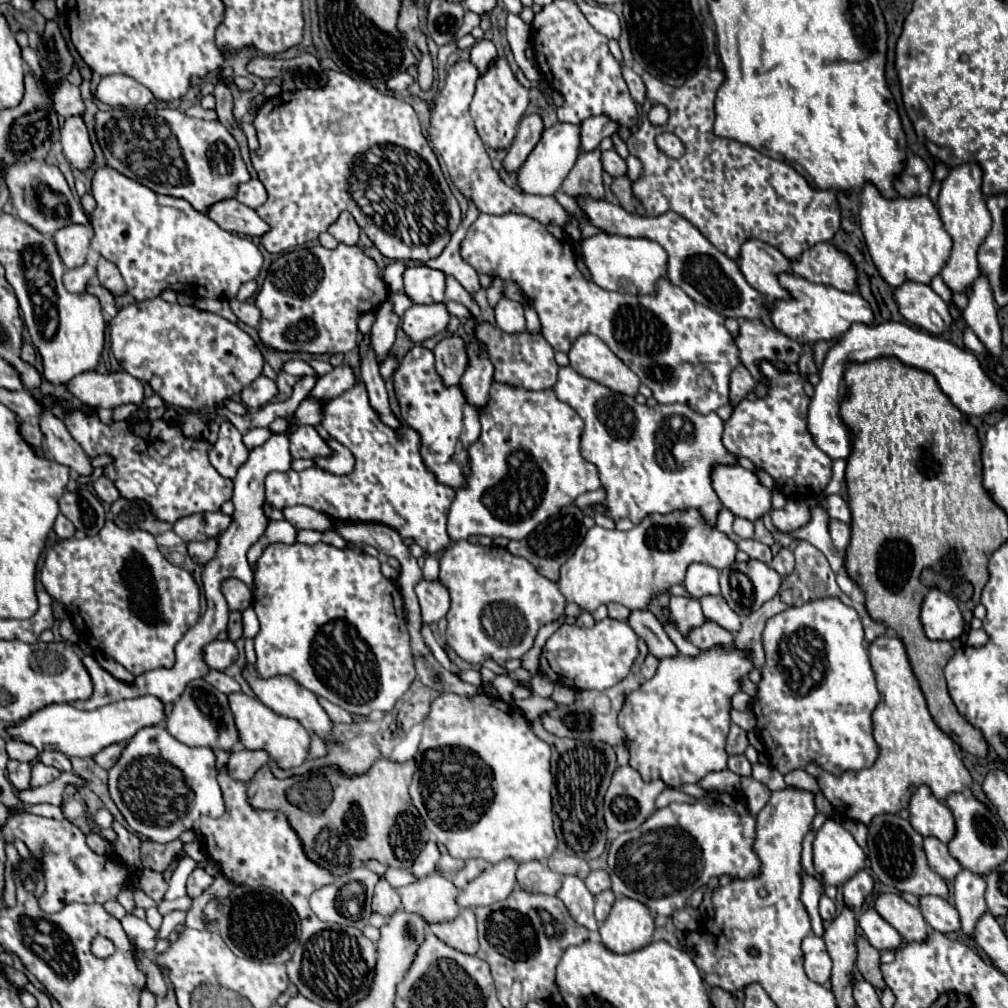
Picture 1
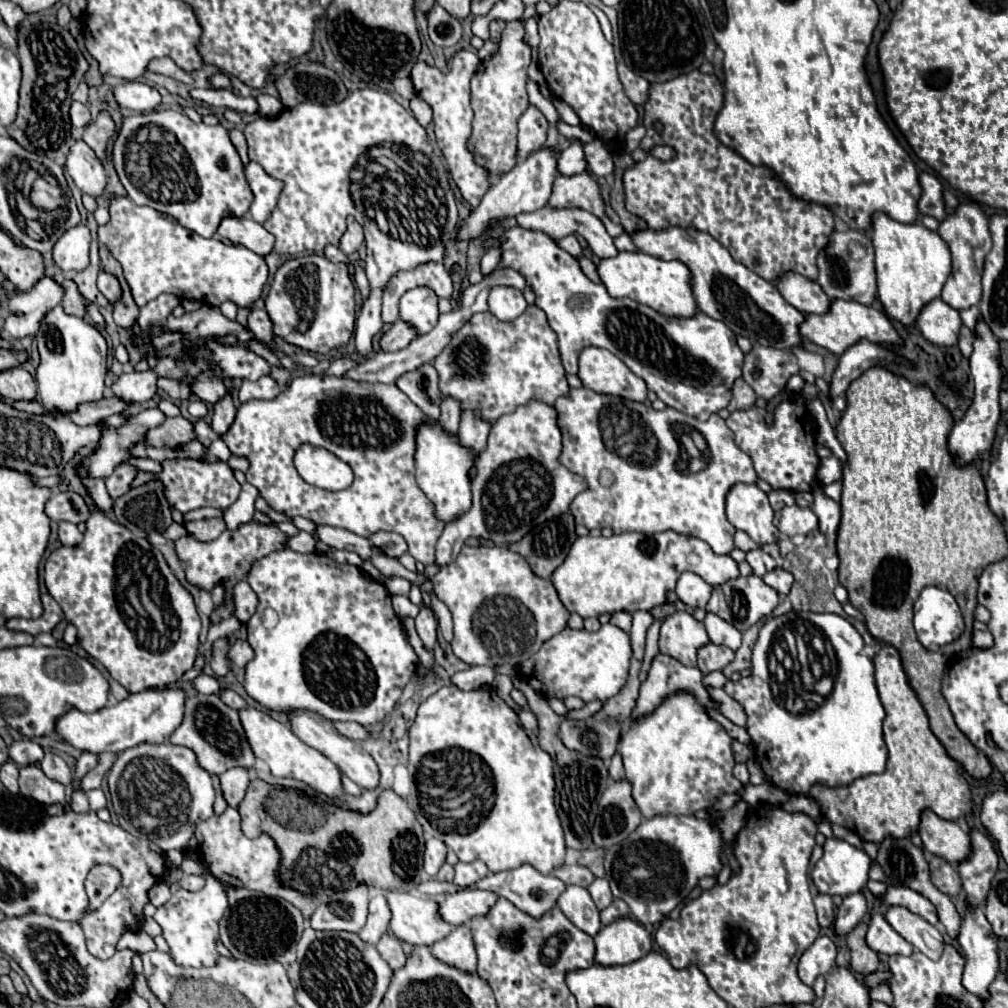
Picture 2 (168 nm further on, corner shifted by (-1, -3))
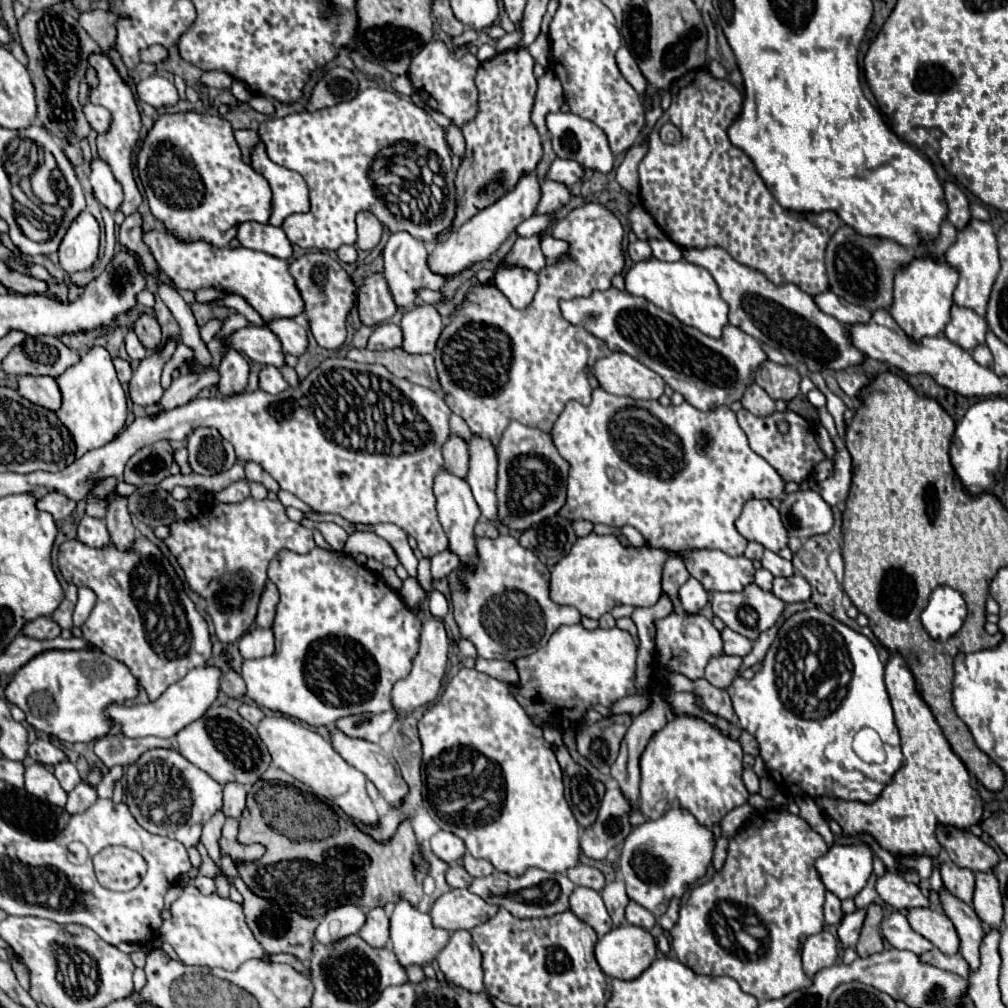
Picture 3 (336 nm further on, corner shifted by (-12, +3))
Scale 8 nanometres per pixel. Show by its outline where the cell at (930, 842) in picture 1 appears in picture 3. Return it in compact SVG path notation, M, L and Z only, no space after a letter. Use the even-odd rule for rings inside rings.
M944 862L940 866L940 874L942 874L944 888L950 894L954 894L966 904L972 904L972 894L974 894L974 872L972 870L960 868L954 862Z

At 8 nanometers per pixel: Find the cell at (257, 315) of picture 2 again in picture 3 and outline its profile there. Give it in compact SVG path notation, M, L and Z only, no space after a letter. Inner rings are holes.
M274 320L268 324L274 334L280 338L284 352L300 358L308 348L308 334L302 324L296 320Z

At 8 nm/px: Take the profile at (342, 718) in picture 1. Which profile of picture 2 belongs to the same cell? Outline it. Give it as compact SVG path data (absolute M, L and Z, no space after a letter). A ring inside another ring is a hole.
M335 722L335 728L343 734L343 736L347 736L347 738L351 738L351 740L365 740L367 736L369 736L369 732L361 726L361 724L357 724L357 722Z

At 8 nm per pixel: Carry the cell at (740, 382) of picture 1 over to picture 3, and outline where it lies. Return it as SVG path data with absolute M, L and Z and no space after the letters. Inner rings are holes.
M752 384L752 386L746 390L746 394L744 394L744 398L742 398L742 406L744 406L748 412L752 412L754 416L762 416L762 418L776 412L774 400L772 400L758 384Z

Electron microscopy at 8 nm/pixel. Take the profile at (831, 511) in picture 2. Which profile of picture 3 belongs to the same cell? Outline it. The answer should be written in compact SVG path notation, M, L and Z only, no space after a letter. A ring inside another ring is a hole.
M822 408L820 410L820 422L826 422L826 430L834 442L834 472L832 476L828 476L822 484L820 484L820 496L830 504L830 506L842 506L844 500L848 498L848 490L850 490L850 482L852 482L852 462L850 462L850 454L844 446L844 440L836 434L836 428L832 422L832 416Z

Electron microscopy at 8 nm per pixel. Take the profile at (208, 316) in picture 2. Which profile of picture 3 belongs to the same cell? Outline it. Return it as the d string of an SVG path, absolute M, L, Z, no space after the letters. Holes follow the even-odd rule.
M170 340L168 346L164 346L162 350L154 352L152 356L148 356L140 362L138 370L134 372L134 376L130 380L130 398L134 404L152 406L162 398L164 390L160 386L160 372L162 372L162 366L166 364L166 360L172 358L174 350L176 350L176 342Z

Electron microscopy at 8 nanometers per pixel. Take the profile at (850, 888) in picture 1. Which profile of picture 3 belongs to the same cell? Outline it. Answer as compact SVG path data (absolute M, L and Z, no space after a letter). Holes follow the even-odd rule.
M856 910L852 914L846 914L838 926L838 940L842 944L842 948L854 946L858 942L858 934L864 922L864 910Z

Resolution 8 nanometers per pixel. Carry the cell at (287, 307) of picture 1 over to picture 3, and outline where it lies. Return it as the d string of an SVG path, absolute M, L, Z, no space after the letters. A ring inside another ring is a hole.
M306 252L302 258L290 264L290 274L300 288L306 304L306 314L310 318L310 328L316 342L322 348L336 350L346 340L346 320L356 298L356 286L352 278L342 270L342 266L324 252Z

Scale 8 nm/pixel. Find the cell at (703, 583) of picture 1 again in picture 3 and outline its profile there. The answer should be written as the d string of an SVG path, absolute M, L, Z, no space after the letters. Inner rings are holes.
M688 578L688 582L684 582L678 590L678 598L686 614L698 614L708 602L708 592L696 578Z

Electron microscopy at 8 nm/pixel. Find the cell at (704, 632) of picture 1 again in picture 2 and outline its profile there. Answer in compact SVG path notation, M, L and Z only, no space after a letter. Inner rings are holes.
M709 642L701 650L697 650L697 666L703 674L713 670L723 670L733 660L733 656L735 652L729 650L727 646L717 646Z

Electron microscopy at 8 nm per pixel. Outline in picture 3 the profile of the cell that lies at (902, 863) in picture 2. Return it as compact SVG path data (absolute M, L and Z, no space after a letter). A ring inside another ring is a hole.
M948 890L940 892L940 902L942 902L942 912L952 920L960 936L960 954L968 962L970 972L976 972L976 968L980 968L980 940L984 938L984 928L980 918L968 904L954 898Z

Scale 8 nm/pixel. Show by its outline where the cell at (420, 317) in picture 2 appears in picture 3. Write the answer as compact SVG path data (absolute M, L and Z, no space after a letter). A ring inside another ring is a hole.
M420 304L404 314L400 328L404 334L402 350L408 354L432 354L442 332L442 316L432 304Z

